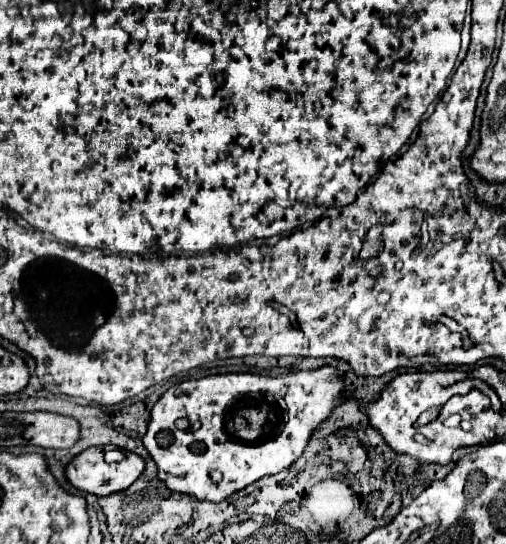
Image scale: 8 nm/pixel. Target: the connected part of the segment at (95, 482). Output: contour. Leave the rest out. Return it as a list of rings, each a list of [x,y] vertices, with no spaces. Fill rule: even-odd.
[[[93,446],[93,448],[87,448],[83,450],[81,454],[77,454],[69,464],[67,464],[67,480],[79,488],[79,490],[85,490],[89,494],[95,494],[95,496],[109,496],[109,494],[115,494],[115,492],[121,492],[125,488],[129,488],[145,470],[145,462],[141,456],[133,454],[133,452],[123,452],[125,454],[125,460],[123,462],[117,462],[117,464],[107,464],[103,460],[103,454],[107,452],[107,446]]]

